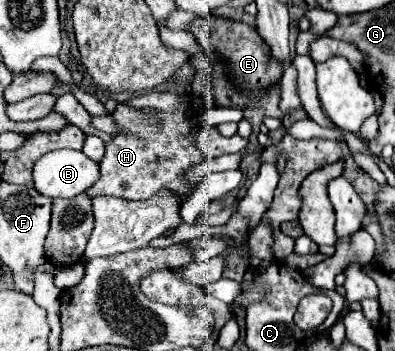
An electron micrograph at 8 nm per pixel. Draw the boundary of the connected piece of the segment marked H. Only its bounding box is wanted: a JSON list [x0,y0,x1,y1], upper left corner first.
[86,103,204,201]

